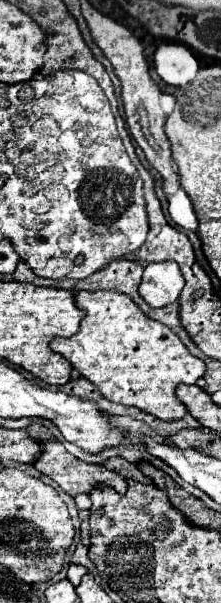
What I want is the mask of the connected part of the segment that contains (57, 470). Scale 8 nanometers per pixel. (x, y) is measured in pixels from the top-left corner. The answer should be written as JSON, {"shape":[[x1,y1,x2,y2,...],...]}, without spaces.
{"shape":[[47,452,37,460,35,468,57,482,59,488,69,496,91,494,91,490,97,486,115,488,119,494,127,492,127,480,123,480,119,474,109,472,101,464,87,464,83,460,77,460,69,452]]}

